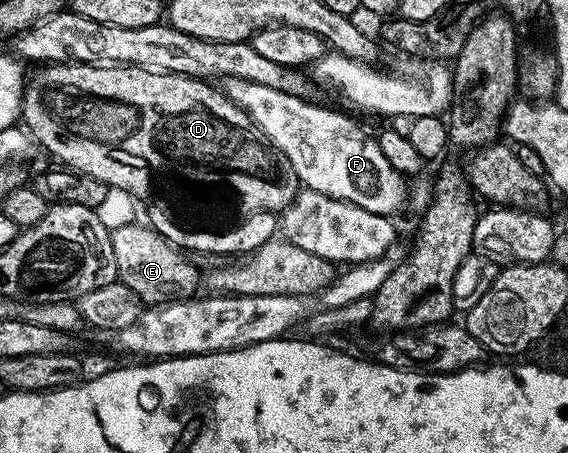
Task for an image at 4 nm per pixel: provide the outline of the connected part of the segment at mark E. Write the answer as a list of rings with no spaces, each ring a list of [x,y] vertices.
[[[135,223],[120,227],[111,232],[110,238],[112,255],[116,255],[118,280],[132,287],[142,302],[180,301],[193,298],[199,292],[200,273],[198,277],[197,267],[186,258],[189,256],[178,246],[170,244],[165,237],[161,237],[149,224]]]

